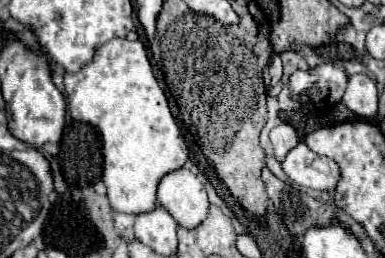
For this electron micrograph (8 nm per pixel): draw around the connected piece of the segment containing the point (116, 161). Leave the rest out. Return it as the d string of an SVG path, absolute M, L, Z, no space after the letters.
M114 39L96 49L92 63L78 73L64 75L64 91L74 121L86 121L102 133L102 181L114 211L140 215L154 211L156 187L164 175L186 165L188 145L174 121L166 95L160 89L144 45Z

